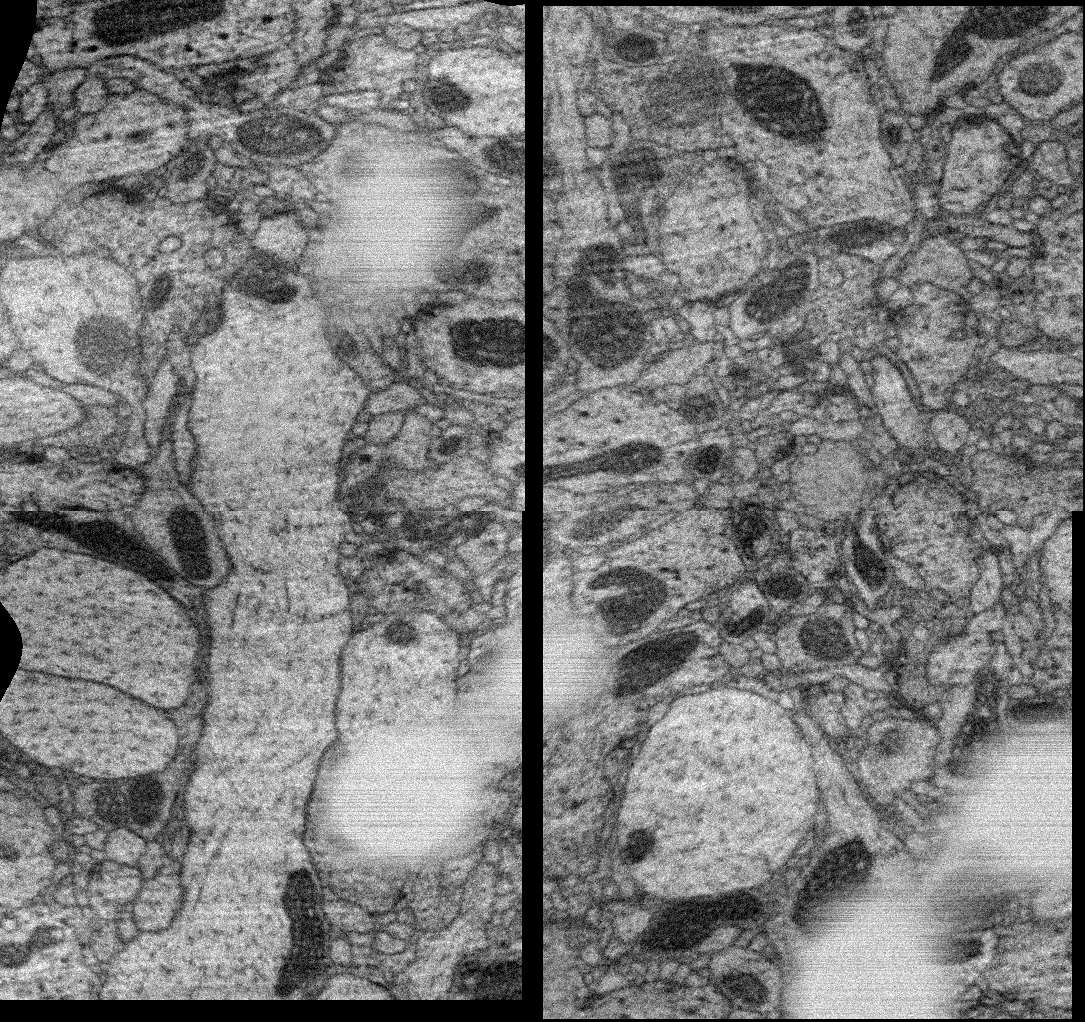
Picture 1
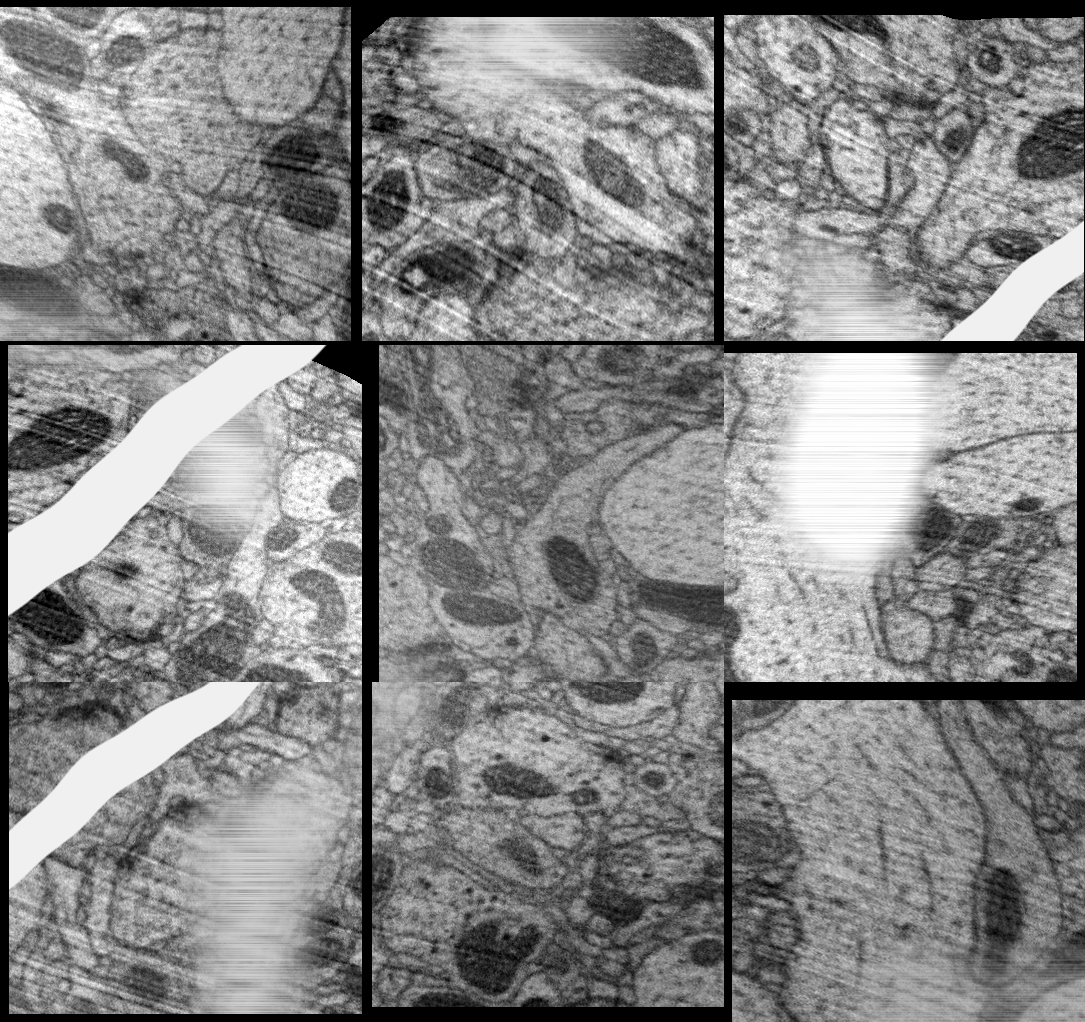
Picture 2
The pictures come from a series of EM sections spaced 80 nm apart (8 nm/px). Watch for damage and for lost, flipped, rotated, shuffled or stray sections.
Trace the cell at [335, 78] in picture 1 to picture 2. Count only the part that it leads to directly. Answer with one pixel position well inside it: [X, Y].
[370, 85]

